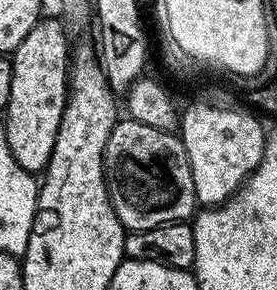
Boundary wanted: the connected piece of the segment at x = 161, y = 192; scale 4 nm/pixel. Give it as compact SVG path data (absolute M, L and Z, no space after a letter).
M131 120L117 121L116 126L110 132L110 140L106 140L106 148L104 149L104 179L108 182L108 195L112 201L114 212L118 216L118 220L123 224L125 231L149 230L150 228L158 228L162 224L170 224L171 222L188 222L197 213L198 203L196 201L196 189L194 188L194 176L190 172L190 156L184 147L184 139L180 137L179 133L171 130L150 128L150 124L142 124L141 122L133 122Z

